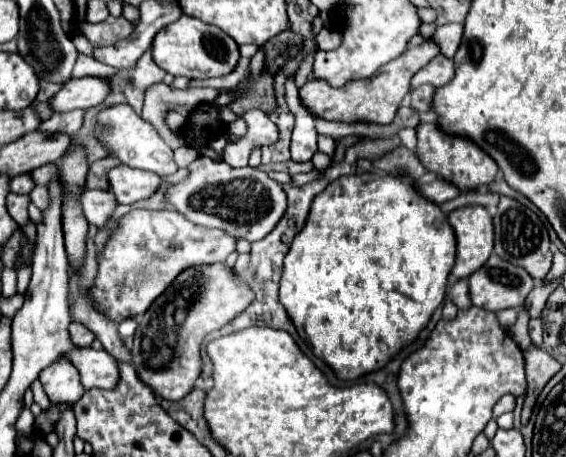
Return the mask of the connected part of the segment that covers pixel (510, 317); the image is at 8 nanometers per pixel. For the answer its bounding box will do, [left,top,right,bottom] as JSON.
[497,310,517,330]

